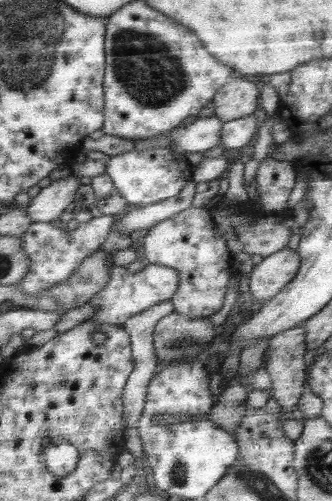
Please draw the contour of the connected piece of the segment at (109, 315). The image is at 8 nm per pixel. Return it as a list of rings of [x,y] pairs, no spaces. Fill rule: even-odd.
[[[149,264],[142,271],[130,274],[125,266],[114,265],[107,286],[89,300],[90,304],[95,305],[95,316],[93,315],[91,320],[120,327],[131,316],[154,307],[162,301],[170,301],[176,294],[179,284],[180,272],[176,268],[170,268],[162,264]]]

